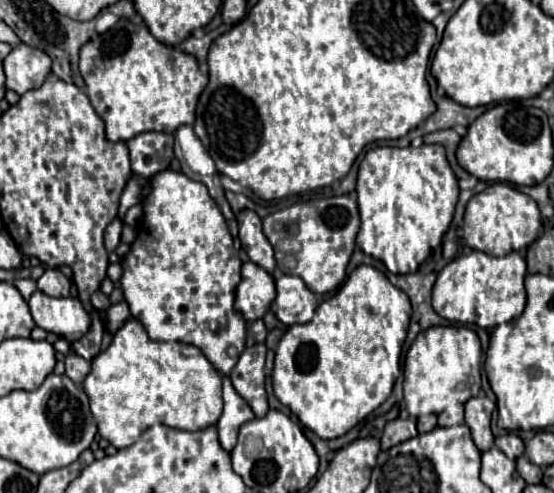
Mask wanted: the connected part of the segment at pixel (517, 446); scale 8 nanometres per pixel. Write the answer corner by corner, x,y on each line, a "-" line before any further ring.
508,432
508,434
504,434
504,436
498,436
498,438
496,438
496,446
498,446
508,458
512,458
512,460
516,460
518,456
524,454
524,442
522,442
522,438
520,438
518,434
514,434
514,432

